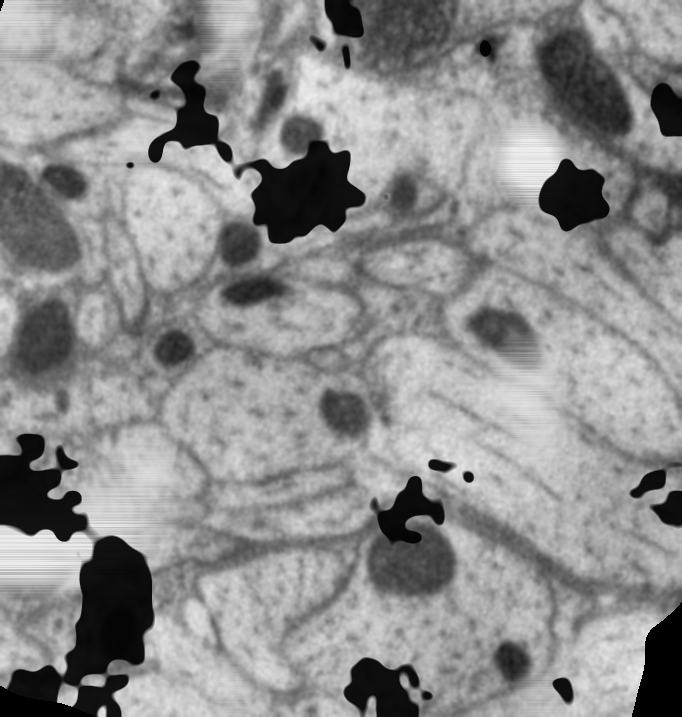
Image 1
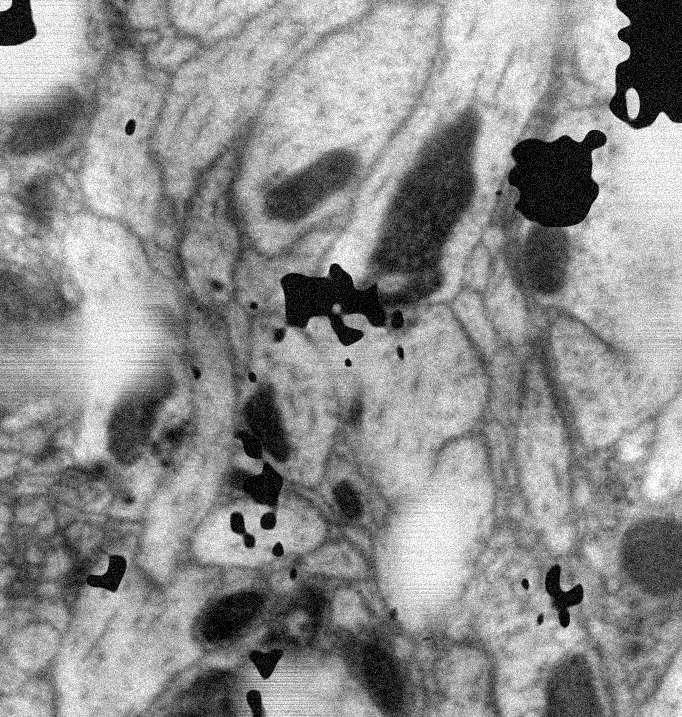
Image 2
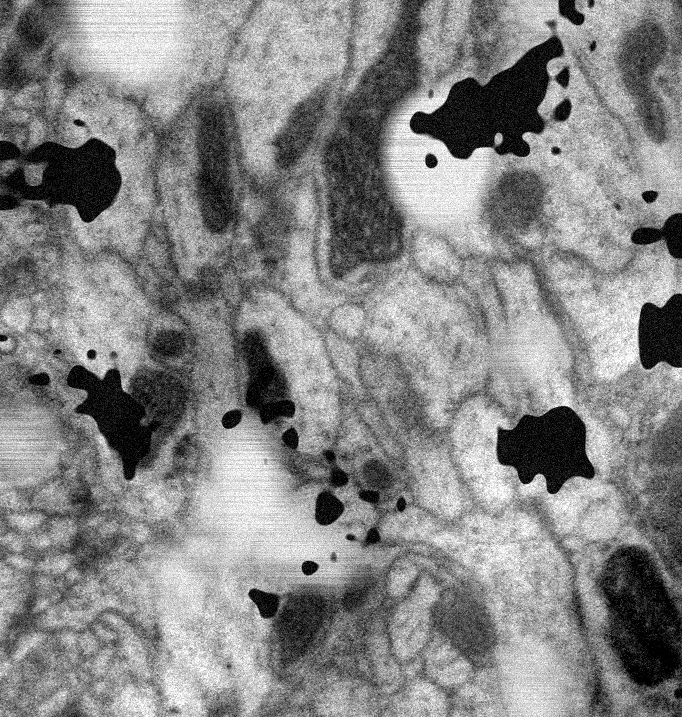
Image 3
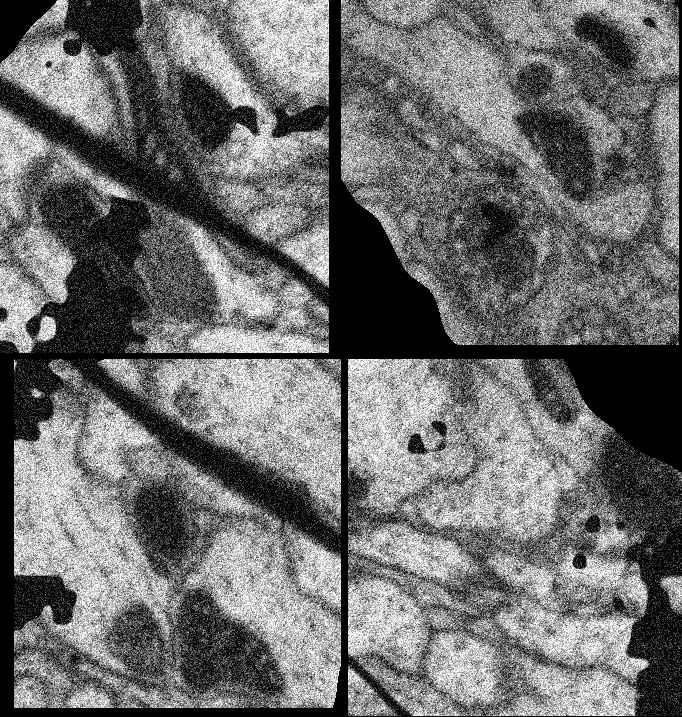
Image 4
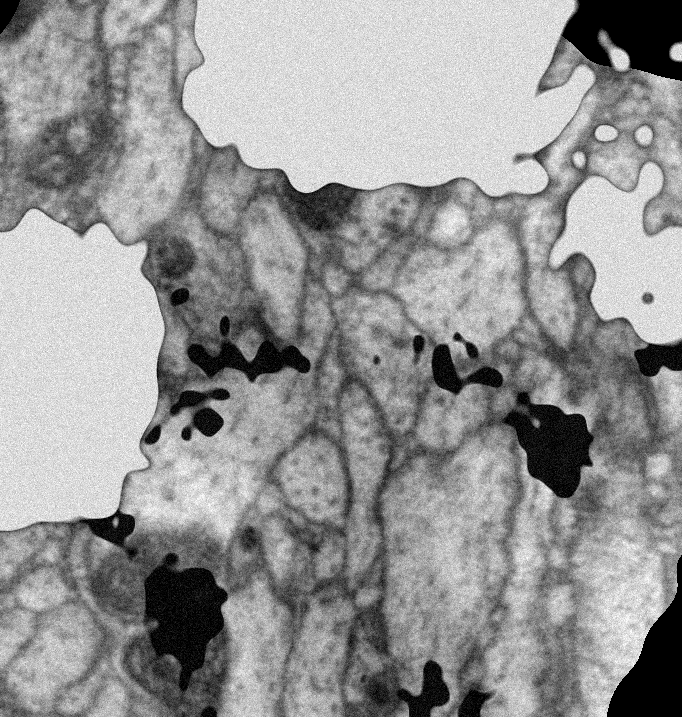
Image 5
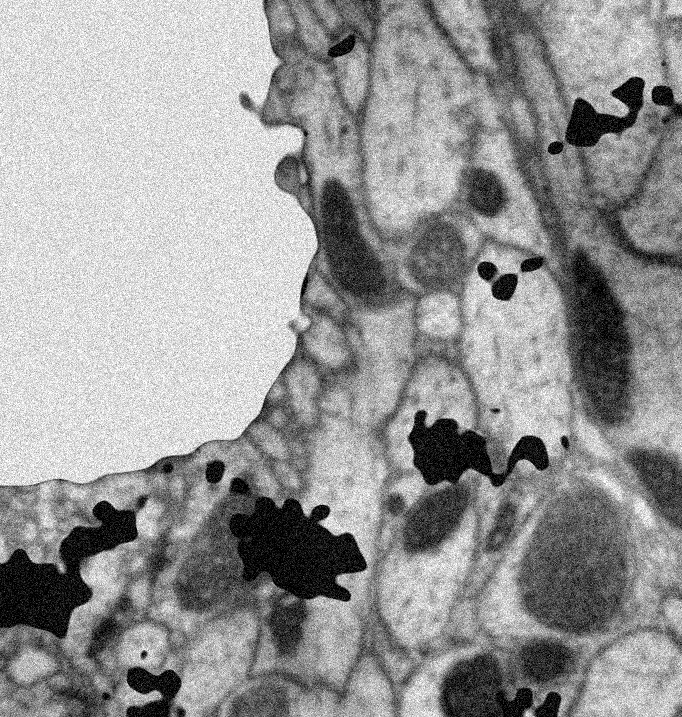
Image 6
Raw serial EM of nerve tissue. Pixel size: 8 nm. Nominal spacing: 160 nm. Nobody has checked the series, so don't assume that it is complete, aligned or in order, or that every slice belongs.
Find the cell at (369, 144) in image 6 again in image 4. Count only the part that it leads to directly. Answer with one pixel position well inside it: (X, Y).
(367, 614)

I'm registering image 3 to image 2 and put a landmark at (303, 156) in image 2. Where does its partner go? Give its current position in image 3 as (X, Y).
(262, 156)

